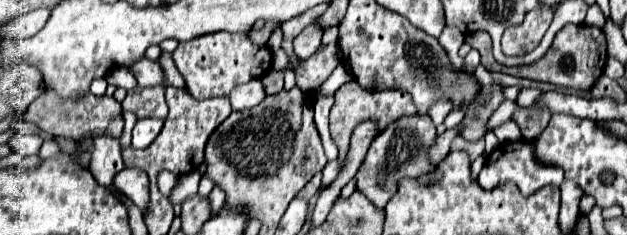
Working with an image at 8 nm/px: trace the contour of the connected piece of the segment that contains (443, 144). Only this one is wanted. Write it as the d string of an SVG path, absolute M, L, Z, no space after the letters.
M460 126L452 128L452 130L446 130L444 134L436 136L434 144L432 144L432 146L430 146L430 150L428 150L428 160L430 160L430 164L432 164L432 166L436 166L436 162L440 162L440 160L448 154L452 140L454 140L454 138L458 136L458 132L460 132L458 128L460 128Z

